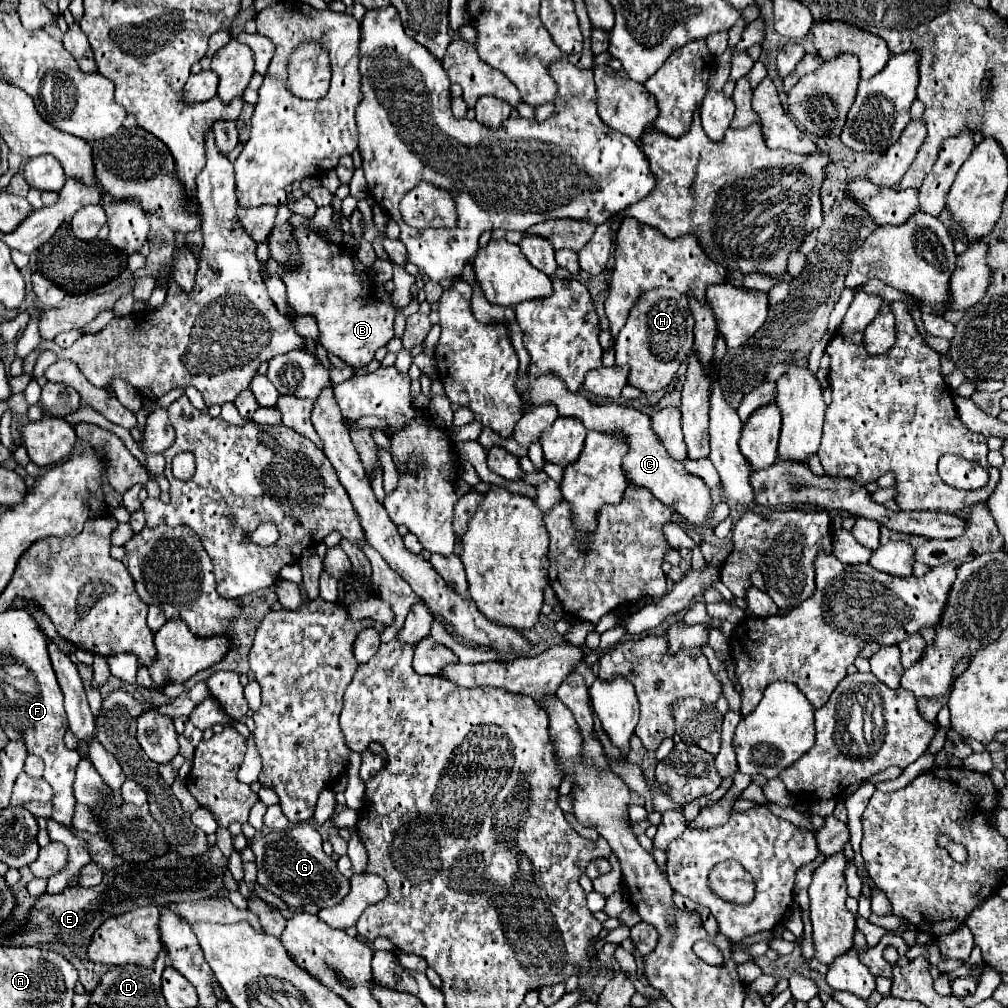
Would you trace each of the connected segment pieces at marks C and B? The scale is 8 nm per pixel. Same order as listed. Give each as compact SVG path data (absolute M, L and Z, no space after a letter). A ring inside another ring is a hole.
M542 376L530 384L530 402L536 406L540 404L554 404L560 416L570 416L582 420L588 430L606 430L606 432L622 432L630 442L630 454L626 454L622 466L626 466L626 474L632 484L648 488L662 504L670 506L672 510L680 512L692 526L702 526L710 520L712 514L712 496L710 488L704 484L700 476L688 474L684 470L684 462L670 456L664 442L652 430L650 416L642 414L636 408L626 408L620 404L604 404L596 406L588 402L582 394L572 394L566 390L564 382L558 376Z
M294 226L292 230L292 236L296 240L296 250L298 250L298 264L294 266L286 266L280 270L280 278L282 282L286 284L286 290L288 290L288 302L290 306L294 308L294 312L298 316L314 316L316 322L318 322L318 328L320 328L320 342L322 346L342 358L348 366L354 366L354 368L360 368L364 364L368 364L372 358L374 358L374 352L382 346L388 344L388 340L394 336L394 316L396 316L396 310L390 302L382 302L376 298L374 292L370 292L370 274L362 278L360 282L360 276L356 274L356 268L354 268L354 252L352 248L344 248L342 244L334 244L334 242L326 242L324 238L320 238L312 228L308 226Z

